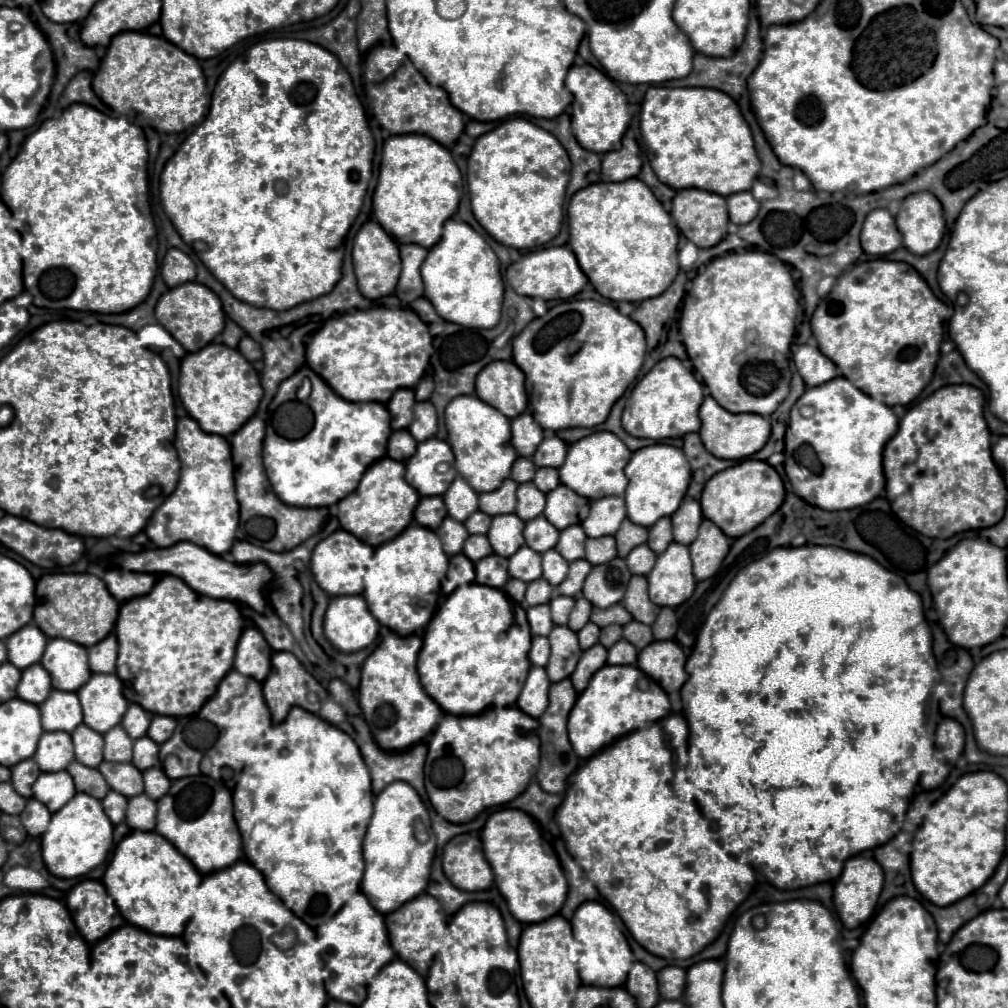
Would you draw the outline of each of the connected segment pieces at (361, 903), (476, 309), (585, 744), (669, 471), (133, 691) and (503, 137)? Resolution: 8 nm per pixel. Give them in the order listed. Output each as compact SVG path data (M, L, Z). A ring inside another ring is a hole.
M358 889L358 893L354 893L352 899L334 915L334 919L330 919L328 923L322 923L316 931L310 927L314 935L318 935L316 947L318 947L318 953L322 952L320 959L324 959L324 962L322 961L324 989L332 999L350 1003L354 1007L360 1007L366 1001L368 989L376 979L376 975L384 969L384 965L392 963L392 959L399 959L390 947L384 917L378 911L374 911L366 895L362 895L359 890L361 891Z
M448 219L442 239L428 251L422 265L424 297L434 305L436 313L462 327L492 329L500 321L504 283L500 261L490 245L464 221Z
M604 665L600 671L594 673L594 677L588 683L588 689L580 693L574 709L570 711L568 717L570 743L580 759L590 759L598 751L602 751L602 747L614 743L616 739L628 735L638 727L664 719L666 715L670 715L670 711L672 707L668 695L638 667Z
M656 443L656 445L642 447L632 455L630 463L626 465L626 477L630 481L624 493L628 519L648 529L660 517L670 517L680 507L684 493L688 489L692 471L690 471L690 463L686 463L686 457L682 455L682 449Z
M162 575L148 595L120 605L120 615L116 621L116 675L124 683L126 699L138 703L154 715L186 717L198 713L202 703L214 695L218 683L232 669L238 635L244 628L245 619L240 615L236 603L198 595L182 579L174 575Z
M512 117L476 139L467 160L466 181L476 221L498 243L514 249L534 249L552 241L562 225L570 159L548 131Z

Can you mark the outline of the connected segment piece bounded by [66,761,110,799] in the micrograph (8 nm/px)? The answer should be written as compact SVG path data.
M72 761L66 771L70 771L70 777L74 779L76 791L80 791L80 793L88 793L96 799L104 799L106 793L110 791L108 783L104 781L104 777L100 775L98 769L92 769L92 767L86 767L78 761Z

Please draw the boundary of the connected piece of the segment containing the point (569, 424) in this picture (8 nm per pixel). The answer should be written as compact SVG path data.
M574 299L574 301L562 301L558 305L554 305L544 317L536 317L518 337L514 337L514 363L524 371L526 375L526 393L528 393L528 411L530 415L534 415L534 419L538 419L542 429L550 429L550 431L560 431L560 429L572 429L572 427L596 427L600 423L606 421L612 405L624 395L624 391L636 381L640 367L644 363L644 355L646 355L646 339L644 339L644 331L642 327L632 321L630 317L622 315L614 305L610 303L600 303L600 301L592 301L592 299Z

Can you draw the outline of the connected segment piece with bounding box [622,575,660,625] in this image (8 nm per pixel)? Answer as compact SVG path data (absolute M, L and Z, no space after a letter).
M634 575L630 579L622 605L626 607L626 611L630 611L636 621L646 625L652 625L660 613L660 607L650 603L650 597L646 595L646 577L642 575Z

